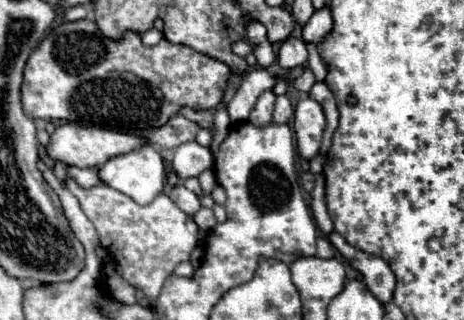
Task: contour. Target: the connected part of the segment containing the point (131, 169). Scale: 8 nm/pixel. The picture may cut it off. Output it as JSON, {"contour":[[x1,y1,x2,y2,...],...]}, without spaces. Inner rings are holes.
{"contour":[[144,145,138,151,108,159,100,167,100,179,108,187,112,187,112,189,128,195,130,199,134,199,136,203,146,205,146,203,154,201,154,197,158,197,158,193,162,193,162,189,166,185,166,169,164,169,164,161,162,161,160,153,152,145]]}

